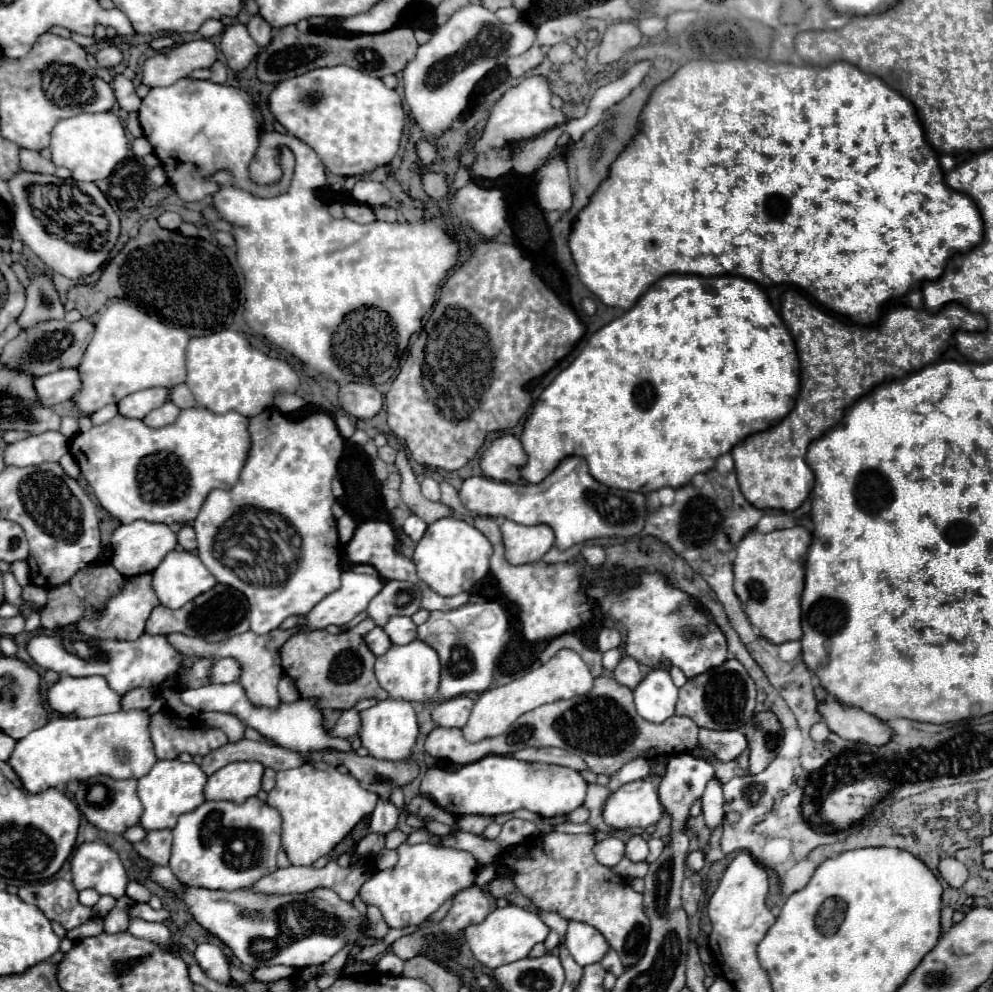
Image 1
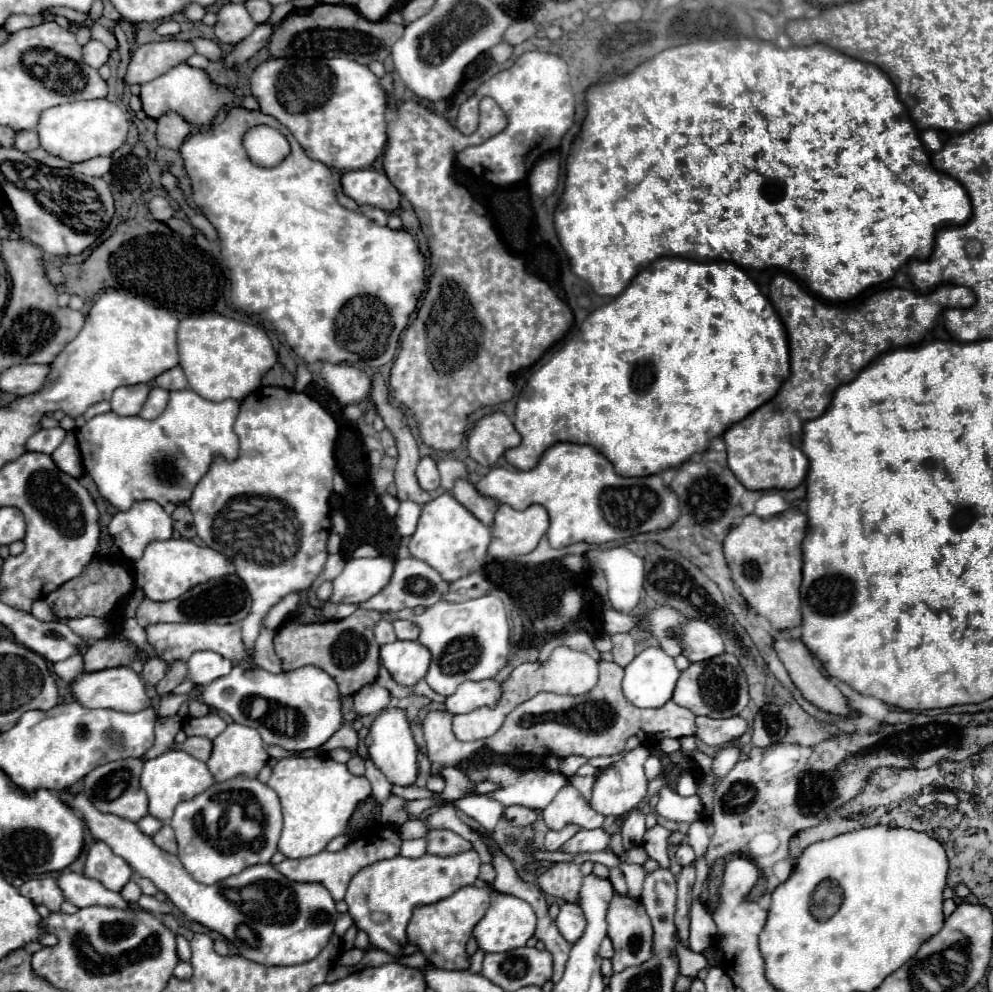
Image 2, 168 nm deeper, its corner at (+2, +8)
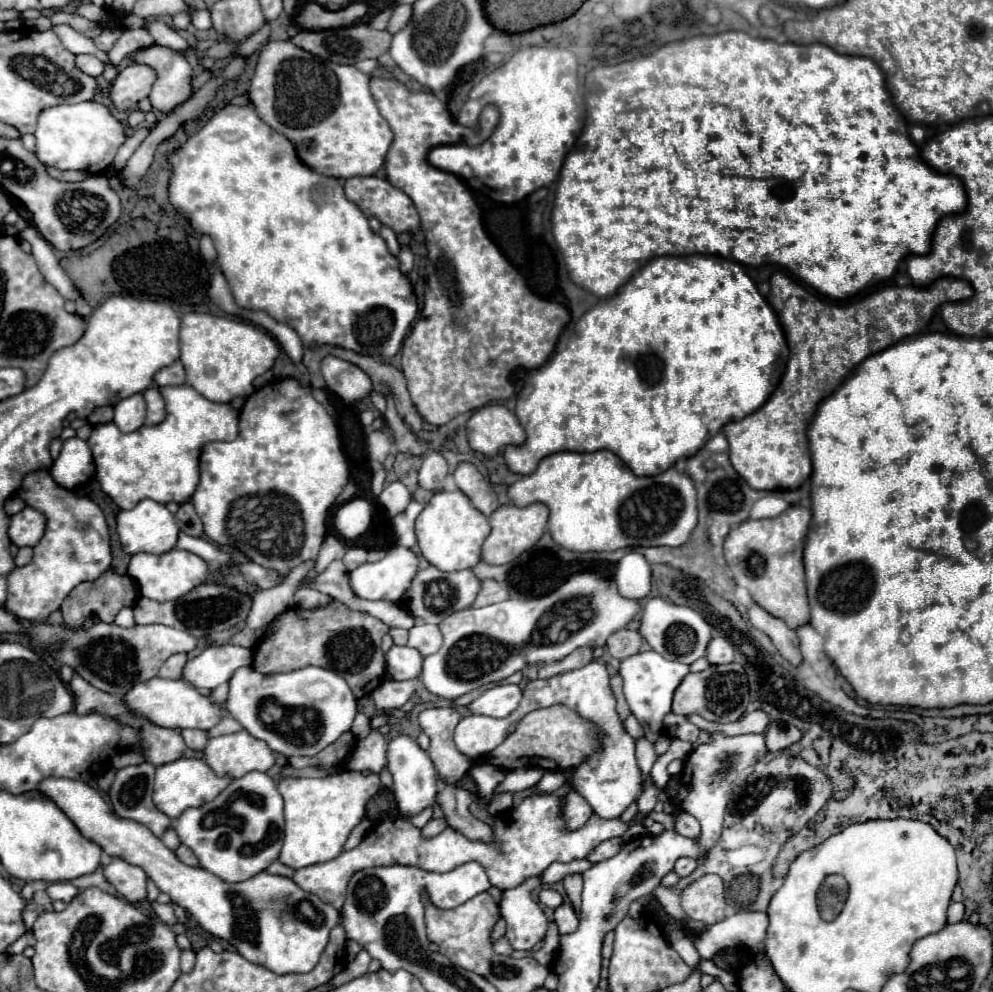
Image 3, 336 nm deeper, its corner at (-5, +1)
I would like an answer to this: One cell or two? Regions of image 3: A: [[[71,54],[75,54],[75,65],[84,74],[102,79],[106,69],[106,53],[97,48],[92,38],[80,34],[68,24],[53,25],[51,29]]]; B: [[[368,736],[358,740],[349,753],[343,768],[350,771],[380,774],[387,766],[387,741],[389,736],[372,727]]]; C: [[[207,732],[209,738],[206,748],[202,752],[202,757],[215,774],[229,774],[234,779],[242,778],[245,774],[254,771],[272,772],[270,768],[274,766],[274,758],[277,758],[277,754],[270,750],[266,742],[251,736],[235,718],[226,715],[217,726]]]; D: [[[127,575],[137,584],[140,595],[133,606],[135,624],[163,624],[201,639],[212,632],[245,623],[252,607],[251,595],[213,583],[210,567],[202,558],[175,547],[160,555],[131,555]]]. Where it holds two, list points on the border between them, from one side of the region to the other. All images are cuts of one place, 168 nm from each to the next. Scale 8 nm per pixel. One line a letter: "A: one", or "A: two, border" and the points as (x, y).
A: two, border (75, 55), (77, 53), (89, 53), (105, 62)
B: one
C: two, border (243, 729), (226, 733), (209, 737)
D: two, border (211, 580), (203, 581), (188, 593), (184, 593), (173, 600), (158, 601), (140, 596)

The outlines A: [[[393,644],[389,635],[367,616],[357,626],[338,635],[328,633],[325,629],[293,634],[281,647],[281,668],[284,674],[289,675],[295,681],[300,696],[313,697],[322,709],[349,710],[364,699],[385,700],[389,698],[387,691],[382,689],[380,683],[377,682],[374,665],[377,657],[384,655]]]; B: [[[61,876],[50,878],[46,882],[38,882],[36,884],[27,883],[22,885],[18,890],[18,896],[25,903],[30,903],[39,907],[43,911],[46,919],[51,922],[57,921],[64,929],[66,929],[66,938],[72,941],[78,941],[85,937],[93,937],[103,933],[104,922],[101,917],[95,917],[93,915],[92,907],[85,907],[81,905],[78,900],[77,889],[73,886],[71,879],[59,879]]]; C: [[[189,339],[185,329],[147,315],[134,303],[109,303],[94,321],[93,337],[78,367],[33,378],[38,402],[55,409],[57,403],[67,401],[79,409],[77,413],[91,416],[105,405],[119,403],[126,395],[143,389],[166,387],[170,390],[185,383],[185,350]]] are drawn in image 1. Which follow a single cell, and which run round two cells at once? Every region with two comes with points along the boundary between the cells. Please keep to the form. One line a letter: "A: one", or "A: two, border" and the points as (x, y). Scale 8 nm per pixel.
A: two, border (375, 625), (364, 637), (364, 642), (377, 656)
B: two, border (94, 916), (80, 924), (66, 932)
C: two, border (76, 368), (75, 370), (80, 379), (80, 386), (72, 395), (71, 403)

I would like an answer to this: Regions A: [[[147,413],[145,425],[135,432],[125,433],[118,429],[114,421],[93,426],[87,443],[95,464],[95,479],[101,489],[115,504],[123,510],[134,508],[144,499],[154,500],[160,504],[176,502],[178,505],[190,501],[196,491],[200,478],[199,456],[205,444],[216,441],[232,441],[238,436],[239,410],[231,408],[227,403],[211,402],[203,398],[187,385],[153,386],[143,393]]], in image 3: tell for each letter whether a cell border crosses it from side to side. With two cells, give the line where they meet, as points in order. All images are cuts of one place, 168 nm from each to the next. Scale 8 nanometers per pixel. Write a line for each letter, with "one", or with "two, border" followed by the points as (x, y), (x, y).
A: two, border (157, 387), (157, 391), (164, 402), (165, 415), (159, 423), (145, 425)

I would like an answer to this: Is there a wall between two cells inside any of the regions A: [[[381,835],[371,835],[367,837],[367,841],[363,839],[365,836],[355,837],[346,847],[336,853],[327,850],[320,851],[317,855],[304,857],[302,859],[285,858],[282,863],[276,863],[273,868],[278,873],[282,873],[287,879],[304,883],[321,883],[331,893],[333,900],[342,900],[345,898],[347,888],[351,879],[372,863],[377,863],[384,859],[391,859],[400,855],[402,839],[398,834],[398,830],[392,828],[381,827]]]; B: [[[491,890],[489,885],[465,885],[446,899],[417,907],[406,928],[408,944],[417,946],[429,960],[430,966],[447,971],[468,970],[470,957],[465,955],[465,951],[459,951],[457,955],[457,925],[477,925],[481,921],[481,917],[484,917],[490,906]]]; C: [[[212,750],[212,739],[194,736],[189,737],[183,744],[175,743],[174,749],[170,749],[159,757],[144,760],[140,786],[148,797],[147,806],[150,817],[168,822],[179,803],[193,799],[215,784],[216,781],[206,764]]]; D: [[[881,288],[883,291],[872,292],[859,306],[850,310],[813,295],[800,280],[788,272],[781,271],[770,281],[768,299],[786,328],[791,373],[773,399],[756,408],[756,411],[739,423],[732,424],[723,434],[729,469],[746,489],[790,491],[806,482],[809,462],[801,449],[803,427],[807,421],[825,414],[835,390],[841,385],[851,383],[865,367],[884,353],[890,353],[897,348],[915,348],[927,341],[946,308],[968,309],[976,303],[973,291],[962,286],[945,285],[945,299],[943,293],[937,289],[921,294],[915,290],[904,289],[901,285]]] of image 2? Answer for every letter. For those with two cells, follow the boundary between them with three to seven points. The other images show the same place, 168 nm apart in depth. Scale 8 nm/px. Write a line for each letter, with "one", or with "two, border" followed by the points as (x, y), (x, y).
A: one
B: one
C: two, border (174, 749), (184, 750), (205, 762)
D: one

